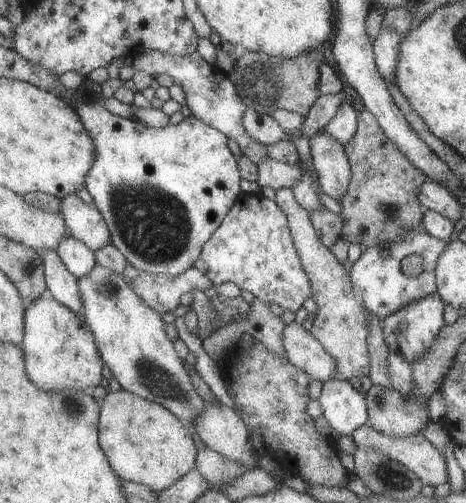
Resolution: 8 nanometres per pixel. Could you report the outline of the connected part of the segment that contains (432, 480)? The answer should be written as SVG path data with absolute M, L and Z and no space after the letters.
M364 424L358 426L358 428L350 434L350 437L356 443L358 450L374 448L374 450L386 454L388 458L396 460L398 464L402 464L404 468L407 468L410 472L416 474L423 485L435 487L438 486L438 484L444 484L444 482L447 482L448 478L446 475L446 462L444 462L442 454L440 454L440 452L438 452L438 450L436 450L422 434L423 431L416 432L416 434L410 434L410 436L402 436L400 438L390 437Z

